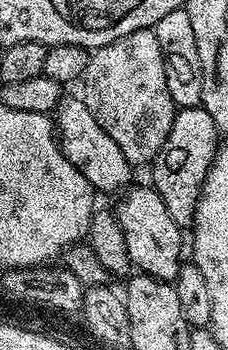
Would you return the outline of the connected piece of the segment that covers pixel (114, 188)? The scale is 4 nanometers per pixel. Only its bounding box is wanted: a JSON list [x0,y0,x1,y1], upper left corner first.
[56,96,132,194]

